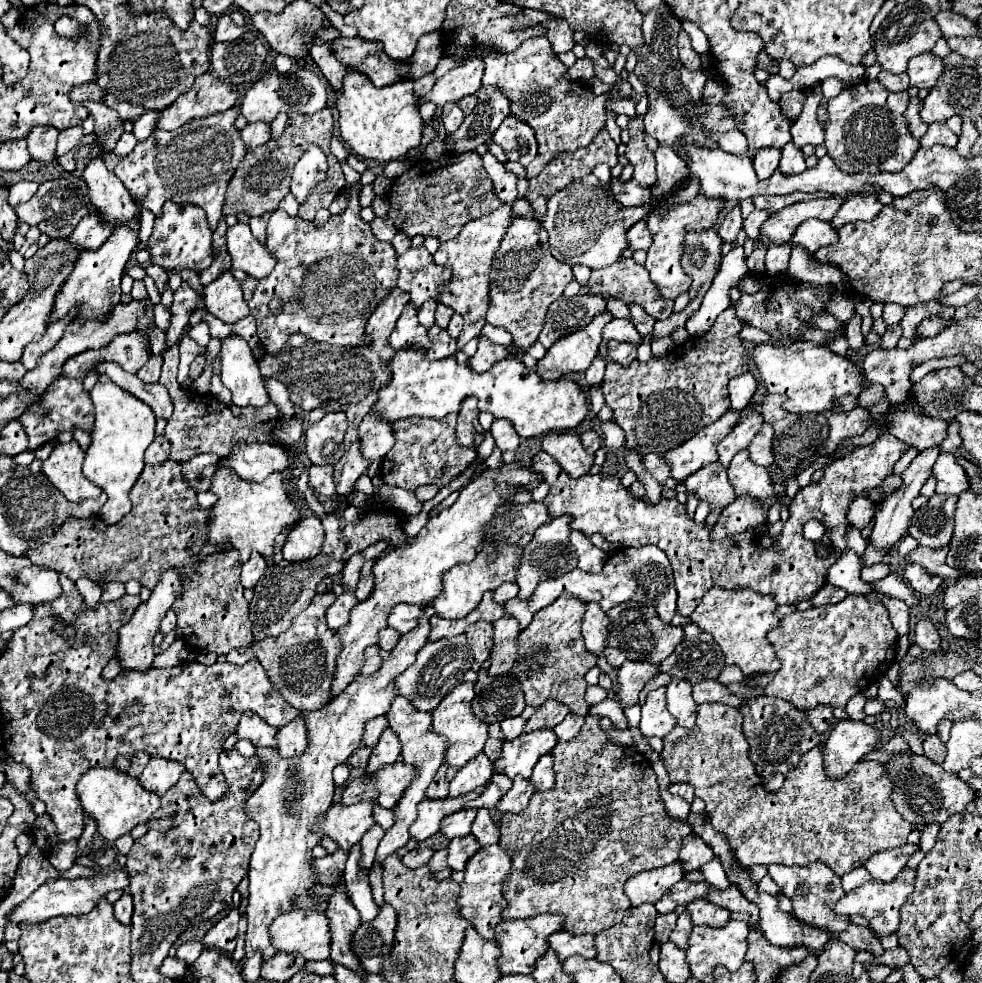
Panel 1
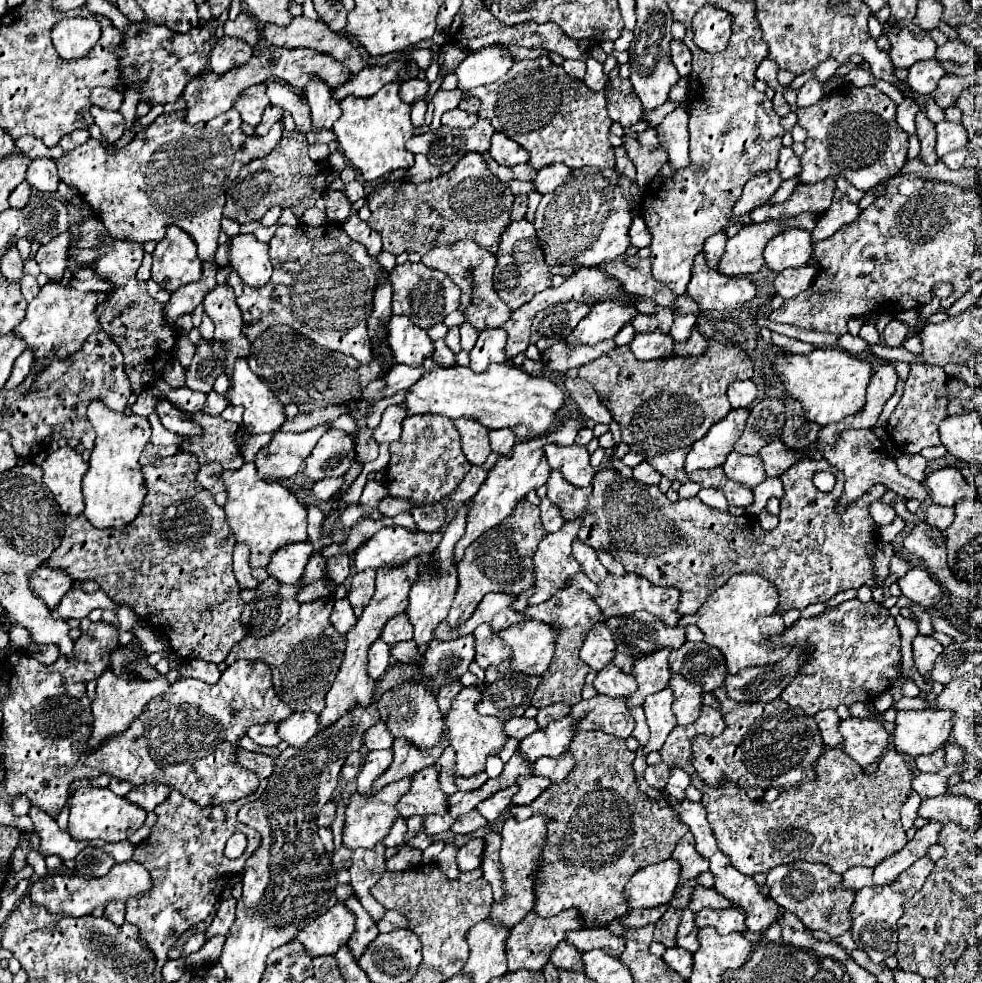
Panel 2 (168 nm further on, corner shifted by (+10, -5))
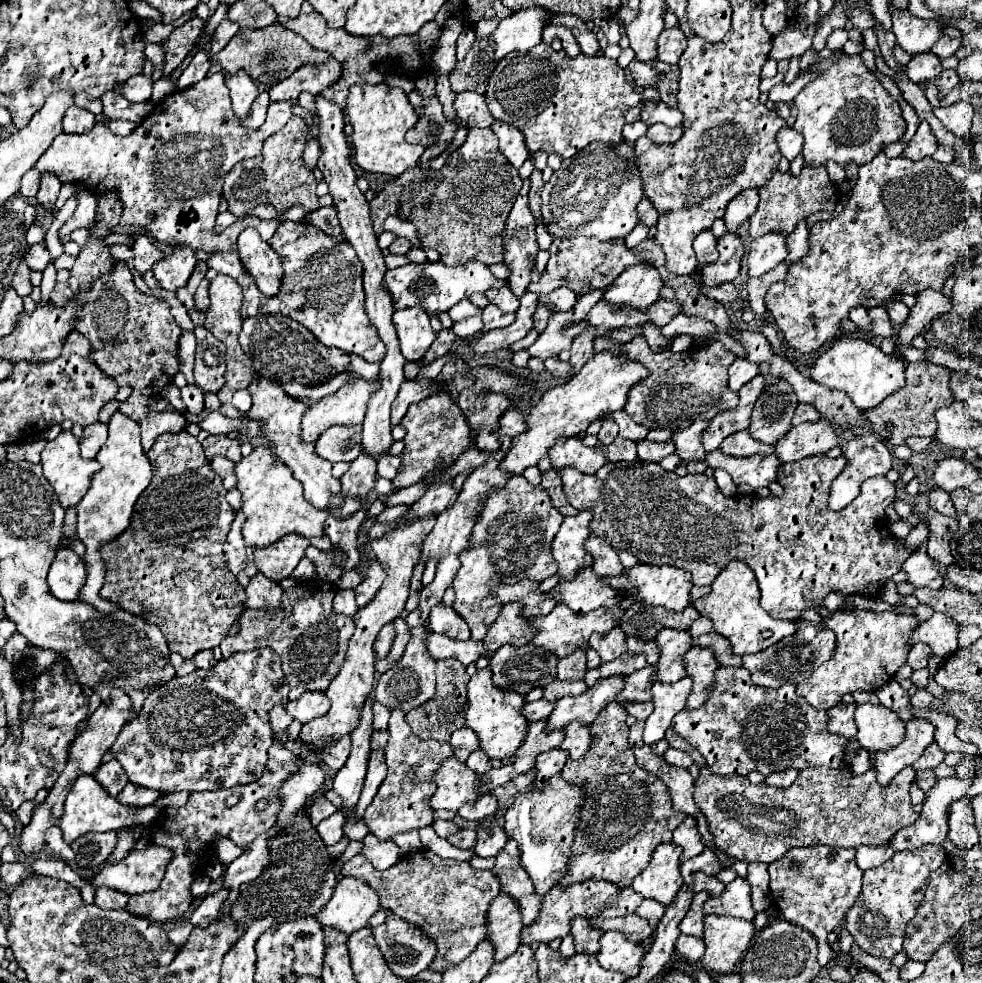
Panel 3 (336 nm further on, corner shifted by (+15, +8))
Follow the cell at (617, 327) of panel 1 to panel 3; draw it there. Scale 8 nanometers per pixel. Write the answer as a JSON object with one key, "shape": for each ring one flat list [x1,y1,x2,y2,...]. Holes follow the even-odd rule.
{"shape":[[557,312,547,328,539,334,537,342,527,348,529,356,537,356,541,360,547,360,551,356,559,356,561,350,569,350,573,344,573,338,583,332,589,326,587,320,581,322,571,322,571,312]]}

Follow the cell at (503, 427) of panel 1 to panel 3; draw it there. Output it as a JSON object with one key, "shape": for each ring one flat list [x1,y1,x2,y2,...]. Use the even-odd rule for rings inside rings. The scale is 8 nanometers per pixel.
{"shape":[[509,408,505,414,501,414,499,418,499,428,497,428,497,434,499,436,517,436,525,430,525,418,519,410,515,408]]}

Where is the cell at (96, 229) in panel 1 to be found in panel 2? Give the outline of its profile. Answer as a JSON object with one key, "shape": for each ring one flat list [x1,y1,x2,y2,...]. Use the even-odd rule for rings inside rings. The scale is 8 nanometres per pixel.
{"shape":[[62,233,58,237,54,237,50,243,42,245,34,259,38,261,42,273,50,279,50,281,60,281,66,267,68,267,68,259,70,259,70,241,72,237,68,233]]}

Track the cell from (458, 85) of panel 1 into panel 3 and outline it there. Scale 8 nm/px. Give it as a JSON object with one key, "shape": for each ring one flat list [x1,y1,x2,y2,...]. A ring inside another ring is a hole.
{"shape":[[527,8,509,18,503,18,499,26,487,36,489,46,493,48,493,60,499,62,509,52,527,52,541,42,541,30,547,26,547,10]]}

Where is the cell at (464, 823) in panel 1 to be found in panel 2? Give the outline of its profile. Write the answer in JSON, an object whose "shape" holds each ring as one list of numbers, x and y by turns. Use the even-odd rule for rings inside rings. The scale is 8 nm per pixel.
{"shape":[[474,809,472,813,468,813,464,817,458,817,458,821,452,825,452,833,466,835,466,833,472,833,472,831,484,827,484,825,488,825,488,821]]}

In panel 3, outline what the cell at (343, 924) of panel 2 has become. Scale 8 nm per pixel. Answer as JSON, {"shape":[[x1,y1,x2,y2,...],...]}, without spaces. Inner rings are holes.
{"shape":[[341,878,333,898,321,912,317,912,317,922,321,926,331,926,345,934,367,926,369,916,379,908,379,898,369,886,355,878]]}

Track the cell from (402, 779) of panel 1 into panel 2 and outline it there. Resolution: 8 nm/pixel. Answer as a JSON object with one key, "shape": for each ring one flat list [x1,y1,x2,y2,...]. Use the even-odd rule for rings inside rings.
{"shape":[[426,767,412,777,410,791,398,801,398,813,406,819,412,815,442,815,446,813,448,795,438,787,438,769]]}

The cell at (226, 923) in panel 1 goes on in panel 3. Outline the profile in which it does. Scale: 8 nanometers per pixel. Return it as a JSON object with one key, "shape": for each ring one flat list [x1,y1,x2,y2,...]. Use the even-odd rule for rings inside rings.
{"shape":[[265,832,265,836,259,836,235,862,231,862,225,870,225,874,221,876,221,886,227,890,237,890,243,882,255,880,261,874,261,868,265,868,267,860,269,860,269,852,265,848,269,838,269,832]]}

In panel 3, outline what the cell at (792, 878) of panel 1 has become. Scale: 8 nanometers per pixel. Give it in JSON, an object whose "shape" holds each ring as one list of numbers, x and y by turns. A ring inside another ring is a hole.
{"shape":[[831,846,791,848,783,858,775,860,775,864,769,864,769,876,773,904,785,920,809,930,819,940,819,964,825,966,833,958,827,934,841,926,861,892,863,870,855,864,855,850]]}

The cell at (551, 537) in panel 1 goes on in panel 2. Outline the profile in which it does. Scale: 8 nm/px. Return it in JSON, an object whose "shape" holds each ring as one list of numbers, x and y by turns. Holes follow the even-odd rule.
{"shape":[[566,521,566,525,546,535,536,551,536,593,530,597,530,605,548,601,554,593,566,587,566,581,582,571,582,565,572,555,572,543,578,537,582,523]]}

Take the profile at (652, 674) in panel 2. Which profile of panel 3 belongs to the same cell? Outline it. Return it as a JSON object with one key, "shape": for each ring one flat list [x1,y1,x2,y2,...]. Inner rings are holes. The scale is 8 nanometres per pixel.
{"shape":[[661,630,655,636,655,644,659,648,659,660,655,664,657,672,651,674,651,682,671,684,685,676,683,654,691,648,691,634,687,630]]}

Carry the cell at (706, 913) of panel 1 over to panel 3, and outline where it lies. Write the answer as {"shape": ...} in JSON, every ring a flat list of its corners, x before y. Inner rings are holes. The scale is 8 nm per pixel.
{"shape":[[735,878,731,884,725,886,723,894,717,898,709,898,703,904,705,914,717,914,717,916,731,916,731,918,743,918,753,920,755,910,751,906,751,890,745,878]]}

